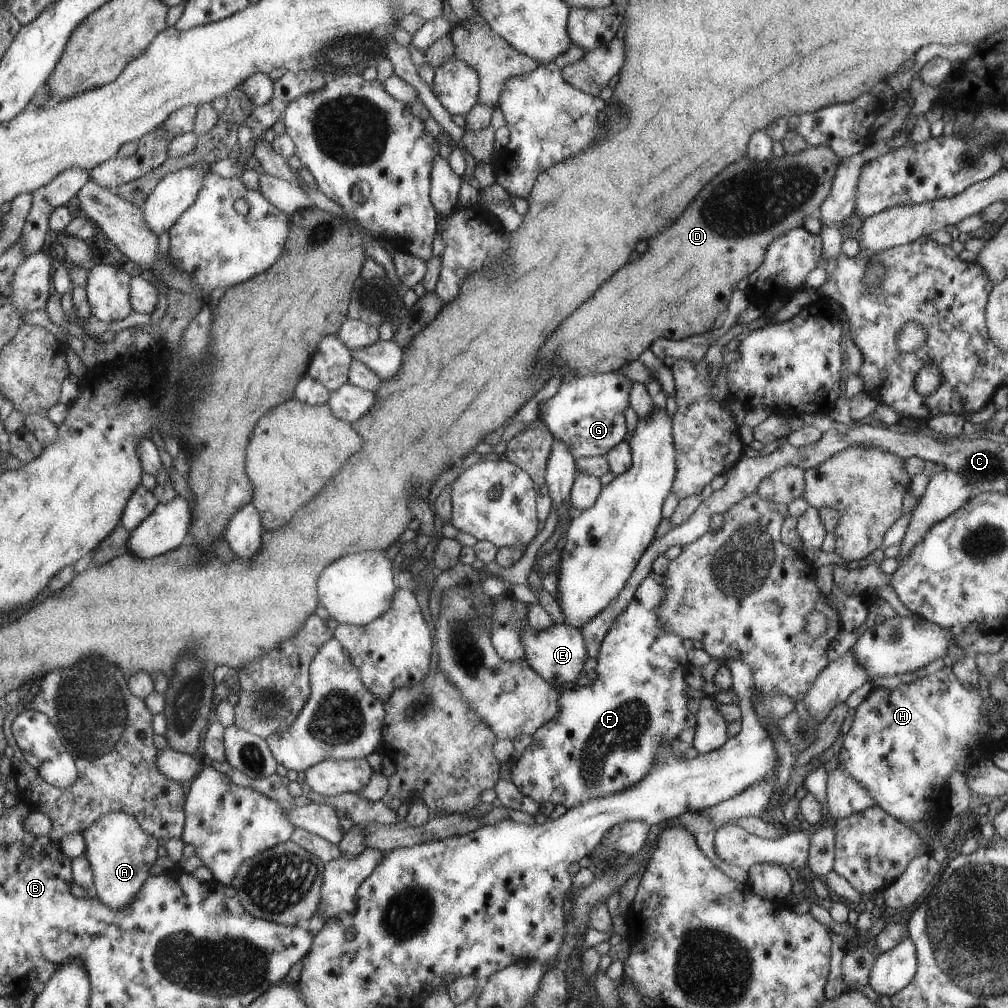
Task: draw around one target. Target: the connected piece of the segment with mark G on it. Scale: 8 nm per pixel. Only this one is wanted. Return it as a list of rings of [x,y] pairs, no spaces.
[[[575,370],[565,372],[559,384],[559,390],[548,400],[539,404],[538,418],[547,426],[549,432],[557,440],[561,440],[572,458],[584,458],[606,455],[611,448],[622,443],[627,436],[623,412],[629,407],[630,390],[633,382],[617,372],[605,372],[578,375]]]

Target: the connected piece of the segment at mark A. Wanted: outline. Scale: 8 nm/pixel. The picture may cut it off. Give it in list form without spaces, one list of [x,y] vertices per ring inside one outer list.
[[[127,812],[105,814],[87,828],[84,833],[87,840],[85,855],[89,858],[95,874],[97,898],[113,910],[123,910],[133,904],[151,878],[149,870],[159,858],[157,836],[147,832],[137,818]]]

